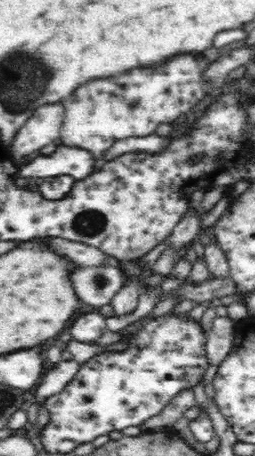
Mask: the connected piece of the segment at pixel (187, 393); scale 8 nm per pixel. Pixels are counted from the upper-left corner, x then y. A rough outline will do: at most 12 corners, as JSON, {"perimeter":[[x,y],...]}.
{"perimeter":[[194,389],[174,395],[154,418],[142,423],[145,431],[168,431],[196,405]]}

